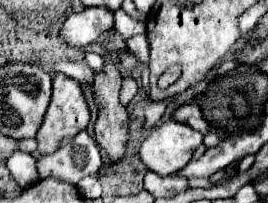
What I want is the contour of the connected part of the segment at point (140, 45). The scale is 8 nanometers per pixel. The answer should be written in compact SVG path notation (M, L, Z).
M137 34L133 38L127 40L127 48L145 64L149 64L149 44L147 44L147 38L145 34Z

